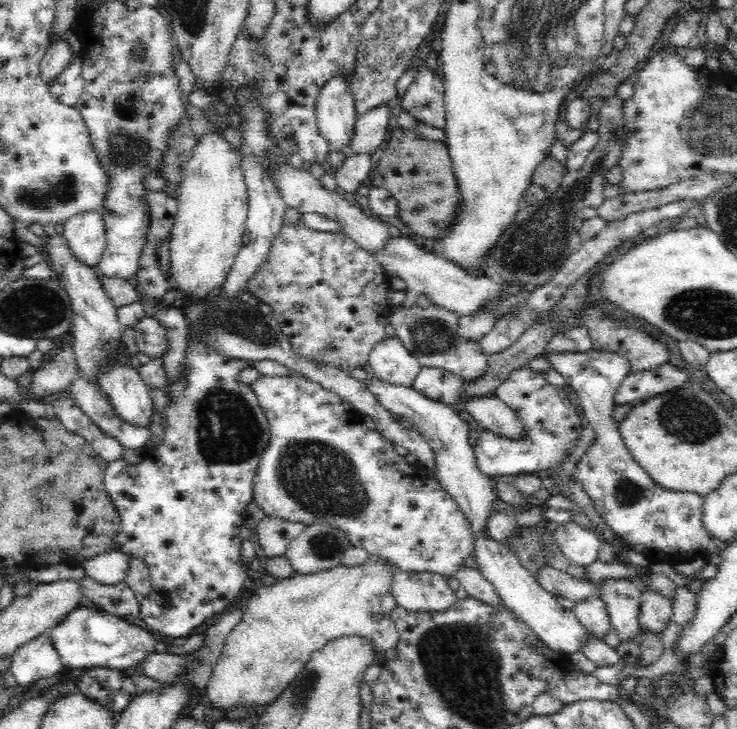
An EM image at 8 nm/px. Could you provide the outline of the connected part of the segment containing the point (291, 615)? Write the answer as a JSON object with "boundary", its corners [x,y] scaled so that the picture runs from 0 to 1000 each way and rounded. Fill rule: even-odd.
{"boundary":[[[501,765],[488,776],[461,775],[422,789],[402,786],[366,804],[347,808],[335,823],[328,850],[307,872],[301,894],[296,897],[296,905],[275,947],[285,966],[299,974],[315,974],[315,968],[331,974],[355,968],[360,975],[365,966],[392,944],[396,933],[402,931],[421,905],[422,897],[459,872],[495,872],[503,878],[512,894],[535,890],[541,870],[529,844],[518,837],[517,822],[526,813],[536,783],[535,776],[521,767]]]}

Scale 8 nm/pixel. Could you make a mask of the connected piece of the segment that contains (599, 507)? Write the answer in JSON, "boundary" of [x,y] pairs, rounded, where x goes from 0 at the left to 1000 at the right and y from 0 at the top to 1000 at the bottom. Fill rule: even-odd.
{"boundary":[[[806,480],[788,484],[746,484],[742,492],[749,498],[750,505],[767,519],[767,524],[784,538],[787,553],[783,558],[786,565],[792,573],[794,582],[801,582],[809,595],[809,605],[795,617],[795,623],[783,635],[780,643],[784,661],[790,663],[790,668],[803,684],[809,702],[820,711],[824,720],[839,735],[852,745],[856,754],[874,761],[882,774],[904,771],[913,775],[955,764],[966,738],[954,723],[957,682],[944,678],[944,675],[917,675],[893,668],[853,623],[840,595],[833,545],[841,525],[858,510],[853,494],[833,483]]]}

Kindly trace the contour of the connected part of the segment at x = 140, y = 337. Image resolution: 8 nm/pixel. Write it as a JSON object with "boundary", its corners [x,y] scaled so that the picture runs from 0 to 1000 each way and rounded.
{"boundary":[[[198,435],[180,447],[186,479],[202,490],[220,490],[232,477],[227,465],[227,447],[212,436]]]}

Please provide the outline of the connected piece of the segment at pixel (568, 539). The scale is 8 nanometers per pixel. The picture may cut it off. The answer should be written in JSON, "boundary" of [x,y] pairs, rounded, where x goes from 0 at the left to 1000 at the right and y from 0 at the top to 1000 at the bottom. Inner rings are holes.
{"boundary":[[[776,713],[757,720],[752,731],[765,764],[776,774],[796,778],[813,767],[815,745],[810,733],[801,726]]]}

